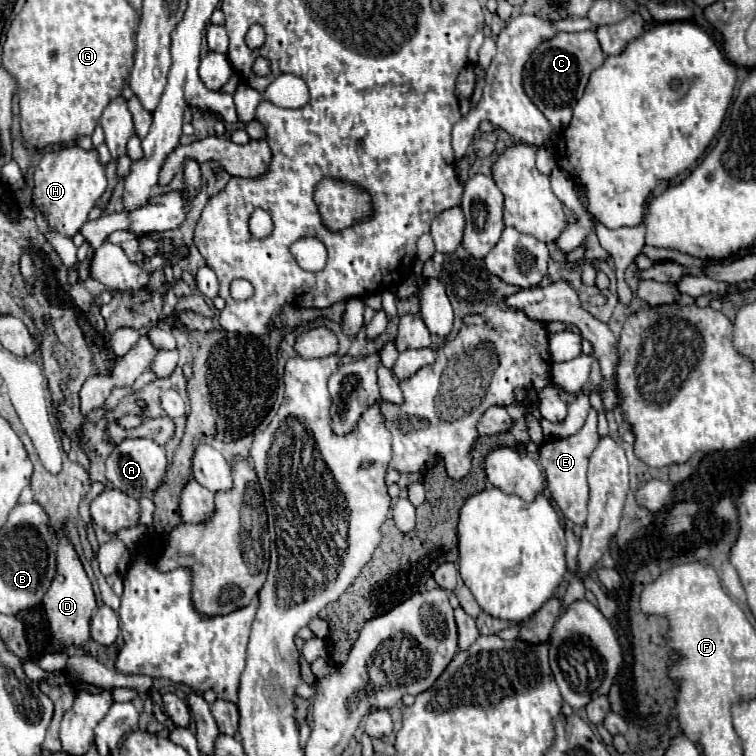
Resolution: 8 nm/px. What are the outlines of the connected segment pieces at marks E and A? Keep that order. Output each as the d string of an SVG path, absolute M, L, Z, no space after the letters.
M590 409L584 427L576 435L570 435L568 439L548 441L548 443L544 443L540 447L540 465L544 469L550 495L558 503L562 515L566 519L570 519L574 525L580 525L580 527L584 527L586 515L588 515L588 481L586 481L586 469L588 469L588 459L590 459L592 451L596 449L596 443L598 443L596 411Z
M126 439L114 447L110 457L106 459L106 479L112 483L112 487L124 491L126 495L132 495L134 499L150 495L154 489L160 487L166 475L166 453L164 449L152 441L152 439Z

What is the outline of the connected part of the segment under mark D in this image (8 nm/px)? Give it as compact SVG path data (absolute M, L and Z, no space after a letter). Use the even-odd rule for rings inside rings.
M60 537L58 551L56 551L56 575L52 579L50 589L46 591L42 599L50 629L54 633L54 647L56 651L62 651L62 645L84 645L90 637L90 617L96 609L96 597L90 585L90 579L82 567L82 561L68 543L66 537Z

